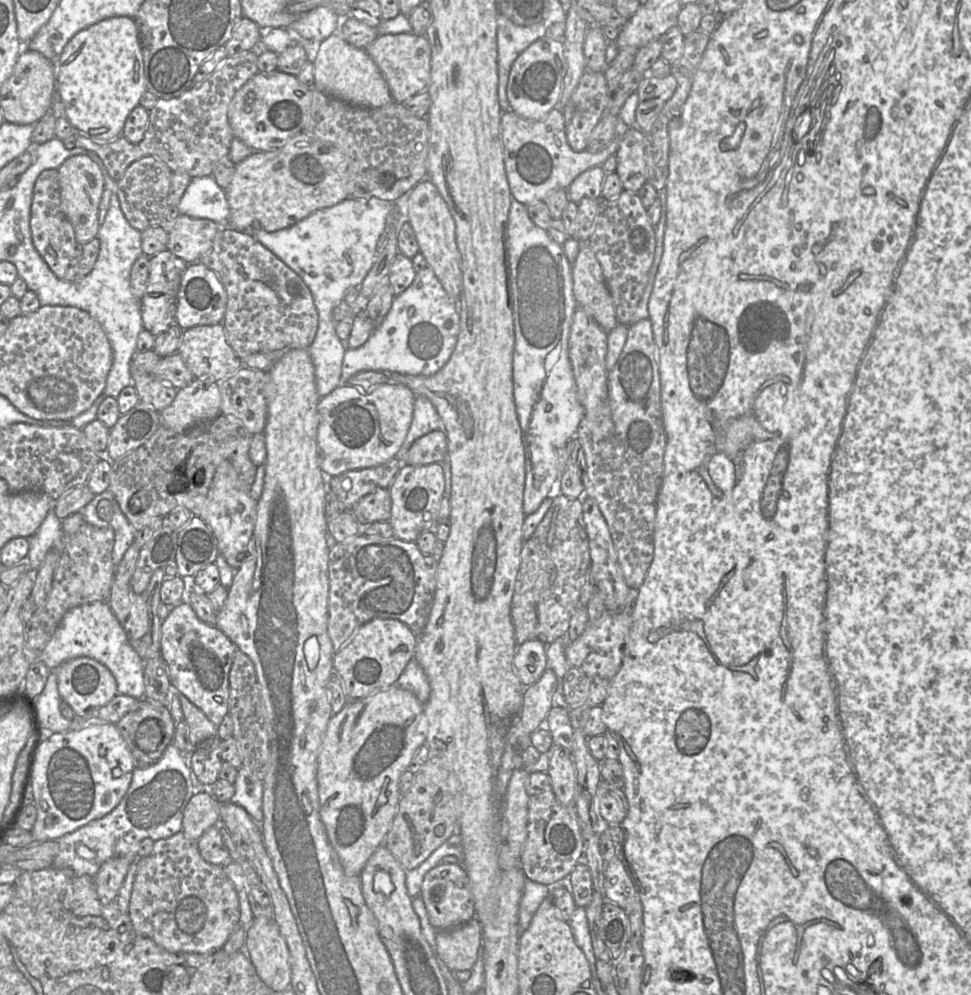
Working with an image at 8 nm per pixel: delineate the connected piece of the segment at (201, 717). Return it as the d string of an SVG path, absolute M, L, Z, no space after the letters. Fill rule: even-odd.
M178 693L178 697L193 750L205 740L218 737L218 728L206 717L206 715L185 695Z

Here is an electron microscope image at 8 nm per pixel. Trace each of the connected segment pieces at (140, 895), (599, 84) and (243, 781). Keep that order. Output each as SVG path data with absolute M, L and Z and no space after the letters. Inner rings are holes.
M180 831L169 838L155 841L148 855L137 858L129 917L138 934L150 938L168 952L210 954L221 949L240 926L240 906L234 884L224 867L205 861L200 855L197 841L186 838Z
M585 70L577 87L562 107L566 139L576 152L587 149L589 137L606 113L608 83L604 72Z
M238 768L234 782L235 794L231 802L241 806L257 823L261 824L263 815L263 781L248 768Z

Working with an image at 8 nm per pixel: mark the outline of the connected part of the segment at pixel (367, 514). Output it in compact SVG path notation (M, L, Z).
M377 488L362 497L352 508L351 512L363 527L374 522L389 521L391 504L389 489Z

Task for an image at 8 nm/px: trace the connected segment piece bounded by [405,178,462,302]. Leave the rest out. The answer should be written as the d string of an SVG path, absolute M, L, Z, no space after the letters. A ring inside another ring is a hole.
M426 178L405 197L405 218L413 228L419 252L425 257L446 293L459 302L462 291L461 255L457 247L455 222L449 208L433 182Z

